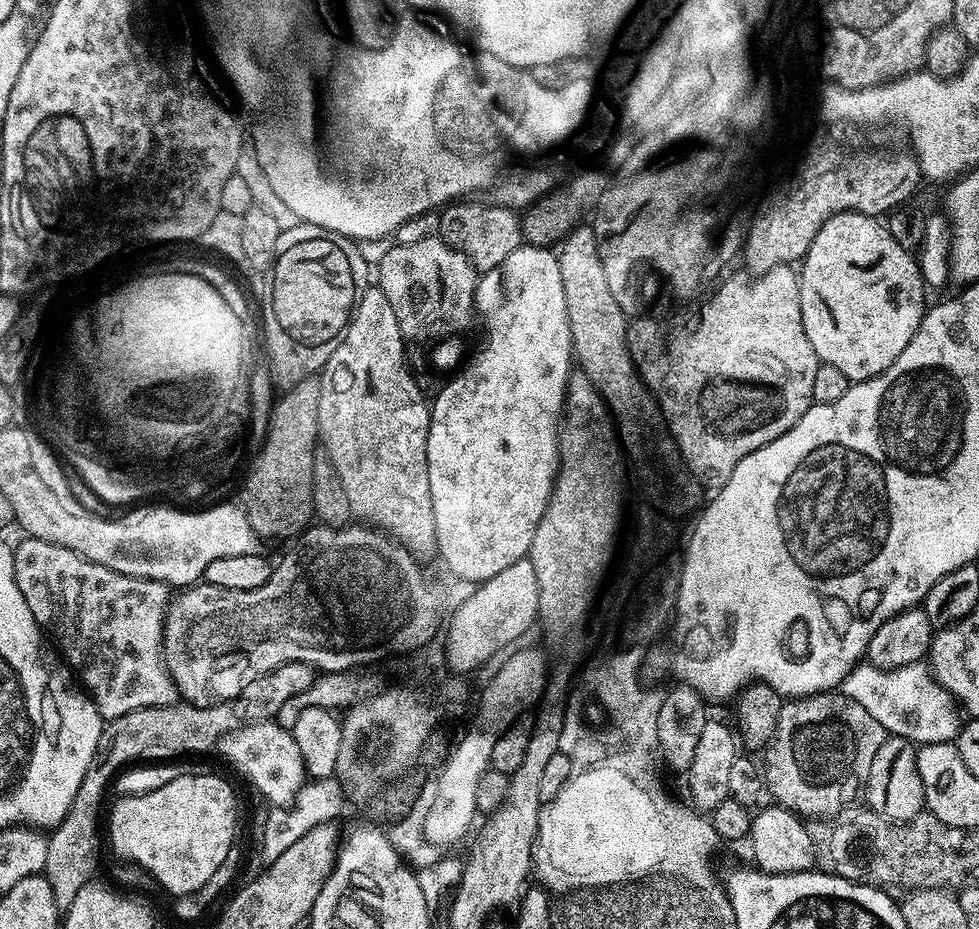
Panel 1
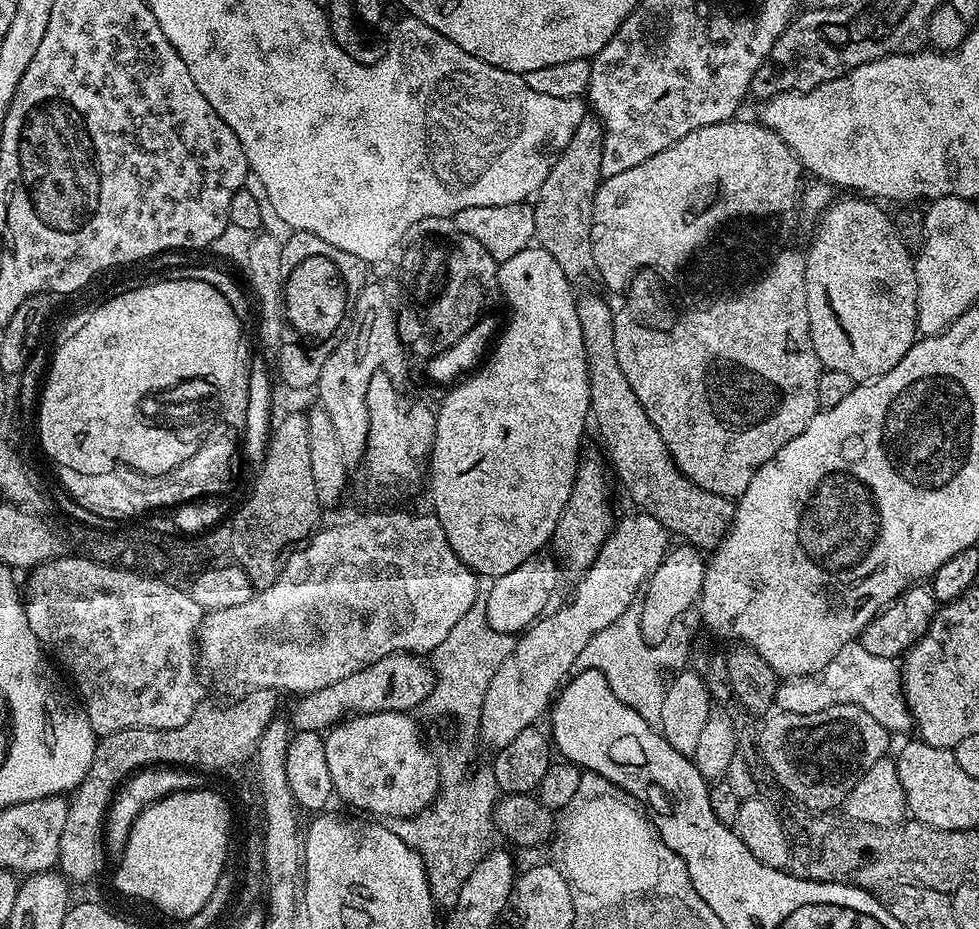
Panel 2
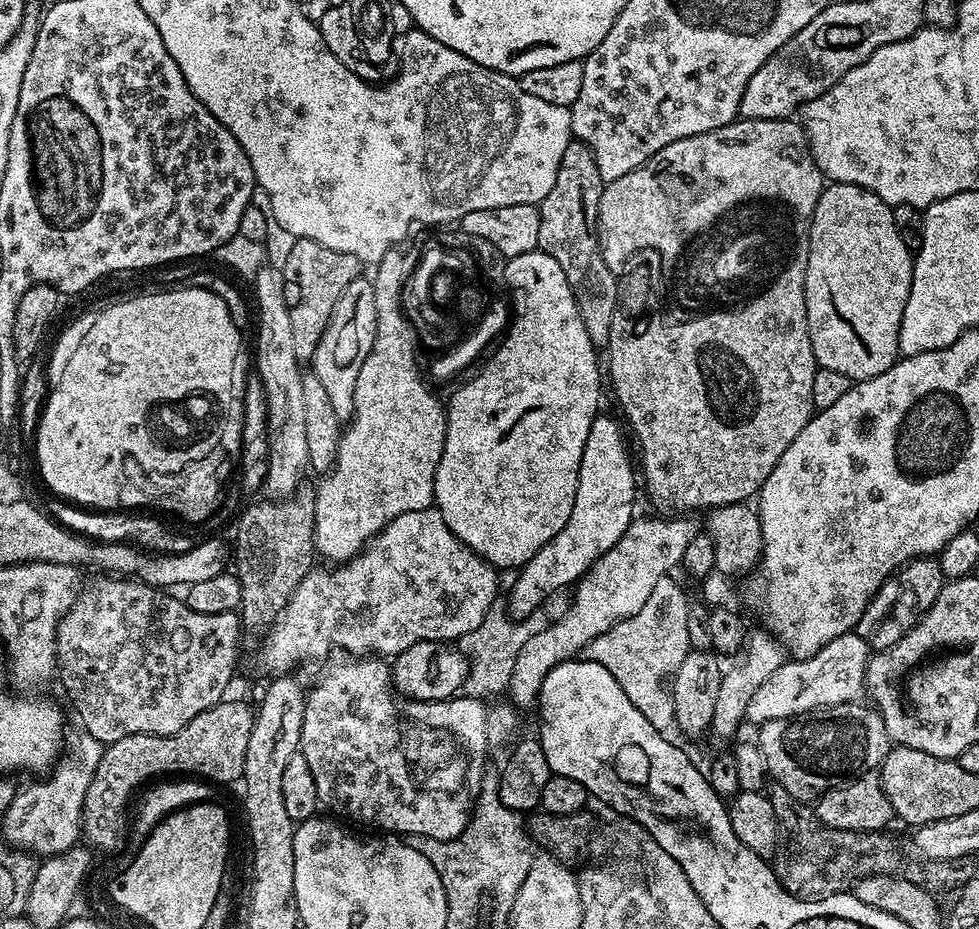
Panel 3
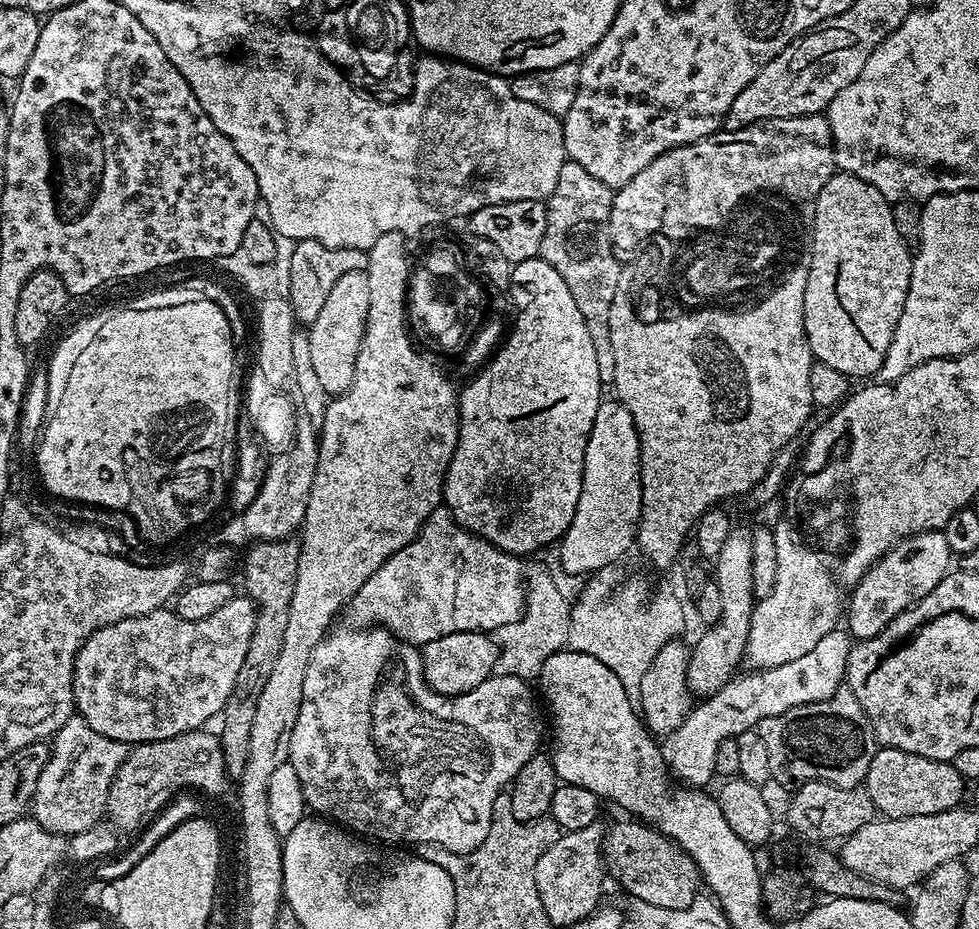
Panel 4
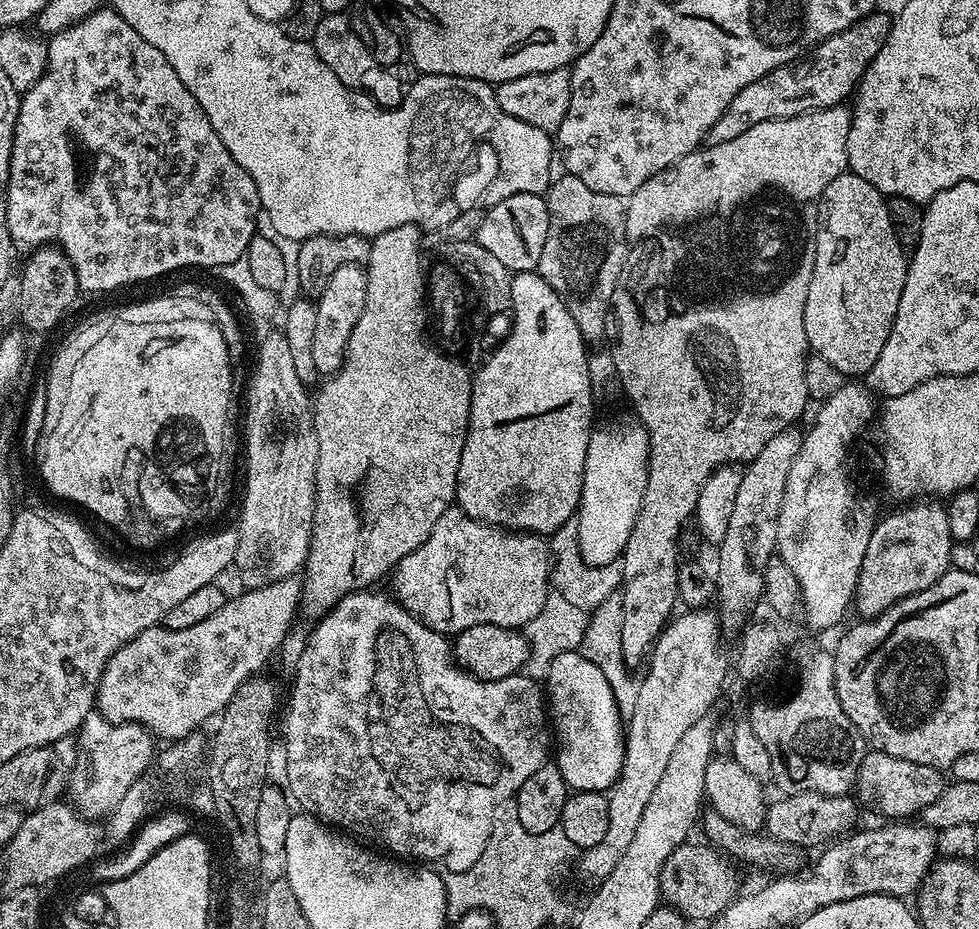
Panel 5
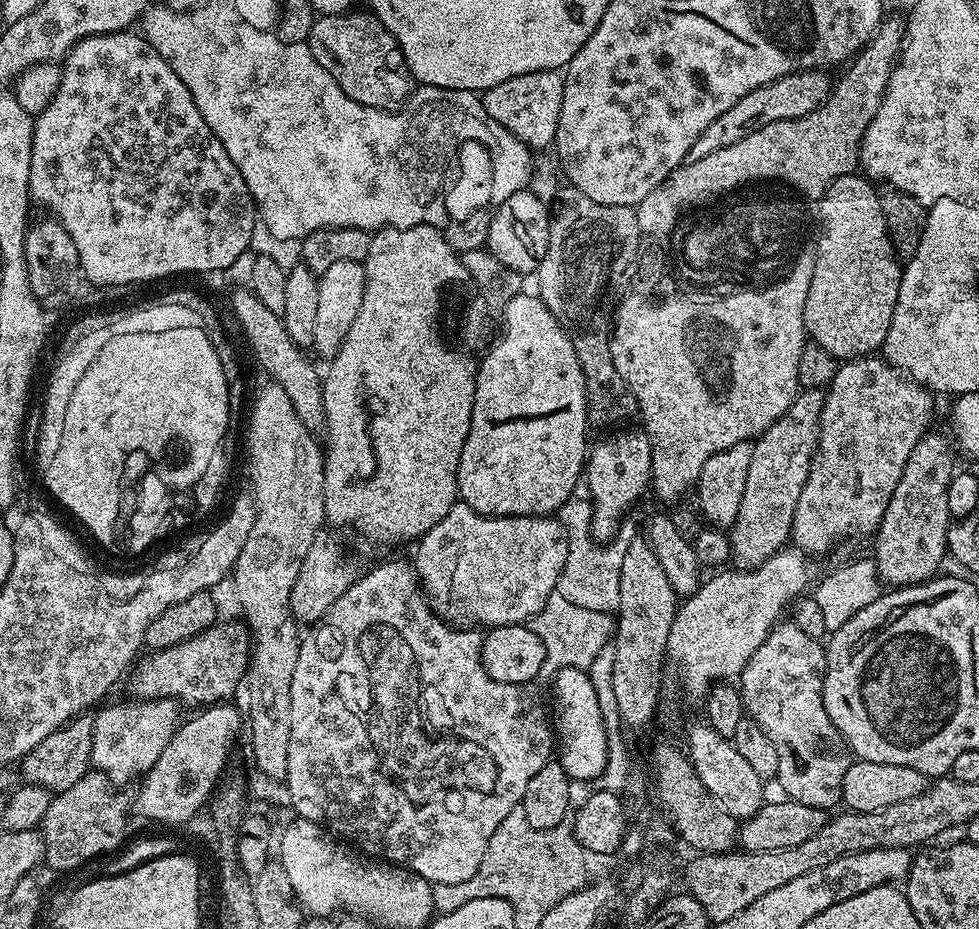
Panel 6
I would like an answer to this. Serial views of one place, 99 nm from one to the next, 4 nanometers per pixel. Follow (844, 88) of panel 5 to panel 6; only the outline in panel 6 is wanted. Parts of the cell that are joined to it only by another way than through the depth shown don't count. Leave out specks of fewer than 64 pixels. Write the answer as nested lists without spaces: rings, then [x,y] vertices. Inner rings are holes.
[[[824,70],[792,72],[766,86],[758,86],[758,90],[750,90],[750,94],[746,94],[746,98],[738,98],[738,102],[734,102],[734,106],[730,106],[730,110],[726,110],[726,114],[718,114],[718,118],[714,118],[714,122],[710,122],[710,126],[706,126],[706,130],[702,130],[702,134],[698,134],[694,146],[690,146],[688,151],[687,162],[698,162],[698,158],[707,158],[710,154],[714,154],[714,150],[722,150],[722,146],[734,146],[734,142],[742,142],[742,138],[746,138],[746,134],[754,134],[754,130],[758,130],[762,126],[770,126],[770,122],[793,120],[810,114],[810,110],[817,108],[834,87],[833,81],[831,79],[828,81],[828,76],[829,73]]]

